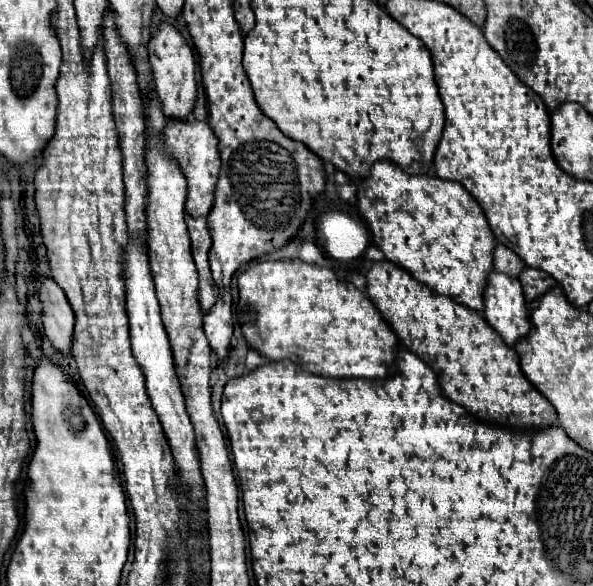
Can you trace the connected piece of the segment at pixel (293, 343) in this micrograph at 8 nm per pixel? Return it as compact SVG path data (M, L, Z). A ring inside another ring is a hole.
M265 260L265 262L257 262L251 268L247 268L245 272L241 272L239 278L237 278L237 288L239 288L237 318L239 318L243 336L245 336L247 344L253 350L257 350L261 356L265 356L267 360L289 358L291 362L299 364L303 370L307 370L311 374L337 378L337 380L347 380L347 378L387 378L393 372L393 360L395 360L395 352L399 348L399 338L389 328L389 324L379 316L379 310L371 304L371 300L359 288L355 288L350 281L339 280L331 268L317 266L317 264L307 264L307 262L301 262L301 260Z

